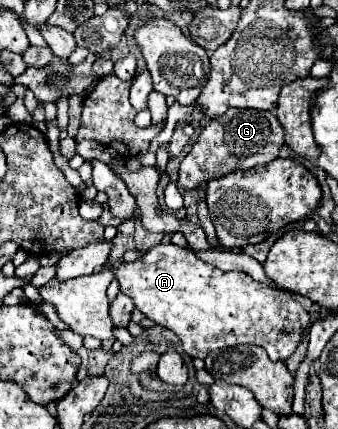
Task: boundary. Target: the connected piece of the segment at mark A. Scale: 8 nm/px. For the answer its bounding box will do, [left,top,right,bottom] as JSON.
[112,243,310,361]

